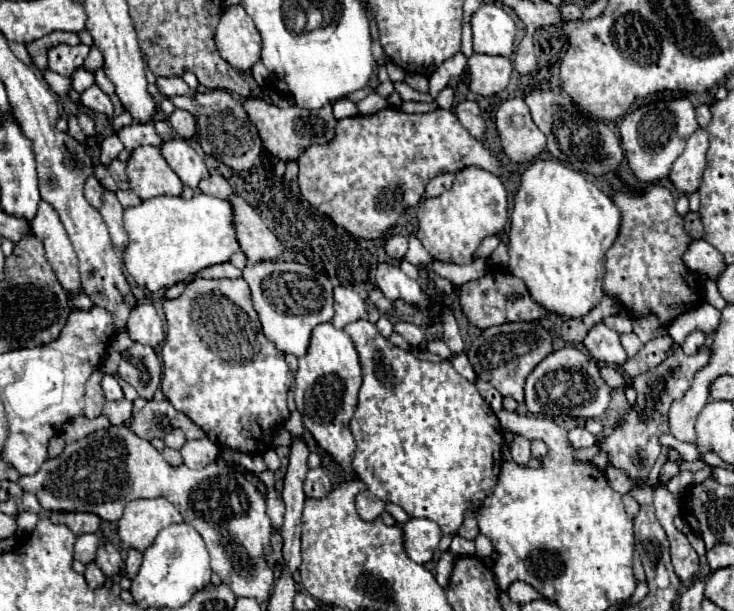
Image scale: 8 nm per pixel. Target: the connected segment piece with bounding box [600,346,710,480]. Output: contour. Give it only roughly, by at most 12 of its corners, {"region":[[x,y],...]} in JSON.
{"region":[[680,346],[632,380],[638,400],[600,452],[630,480],[646,480],[682,398],[710,350]]}

